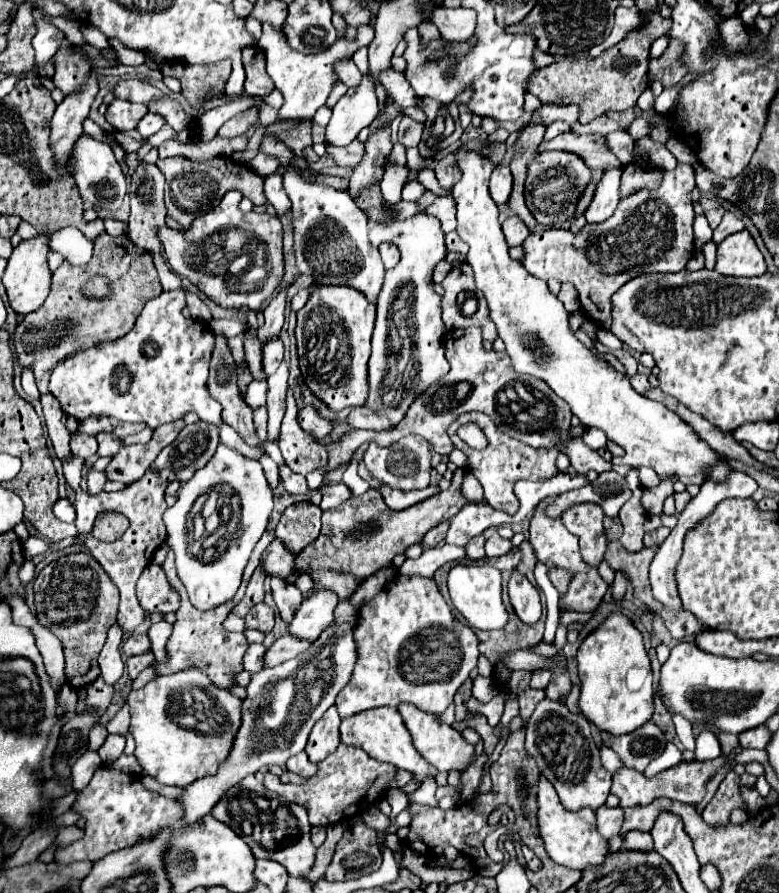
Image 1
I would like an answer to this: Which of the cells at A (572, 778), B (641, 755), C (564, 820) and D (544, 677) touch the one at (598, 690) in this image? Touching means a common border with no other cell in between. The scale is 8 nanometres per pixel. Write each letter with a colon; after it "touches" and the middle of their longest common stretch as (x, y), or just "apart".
A: touches (585, 718)
B: touches (625, 733)
C: apart
D: apart

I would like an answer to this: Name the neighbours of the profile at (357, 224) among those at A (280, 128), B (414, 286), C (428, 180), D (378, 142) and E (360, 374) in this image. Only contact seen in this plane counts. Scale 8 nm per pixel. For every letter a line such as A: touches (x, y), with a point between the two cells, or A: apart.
A: touches (282, 142)
B: touches (382, 287)
C: apart
D: touches (349, 196)
E: touches (353, 289)

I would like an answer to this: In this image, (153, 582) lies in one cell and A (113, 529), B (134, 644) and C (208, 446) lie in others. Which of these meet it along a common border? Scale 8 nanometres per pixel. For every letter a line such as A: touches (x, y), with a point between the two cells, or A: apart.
A: apart
B: apart
C: touches (135, 589)

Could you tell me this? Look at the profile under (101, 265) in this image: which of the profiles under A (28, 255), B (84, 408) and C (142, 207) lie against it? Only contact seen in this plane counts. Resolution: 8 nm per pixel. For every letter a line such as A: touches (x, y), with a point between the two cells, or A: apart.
A: touches (45, 298)
B: touches (101, 341)
C: touches (137, 246)

